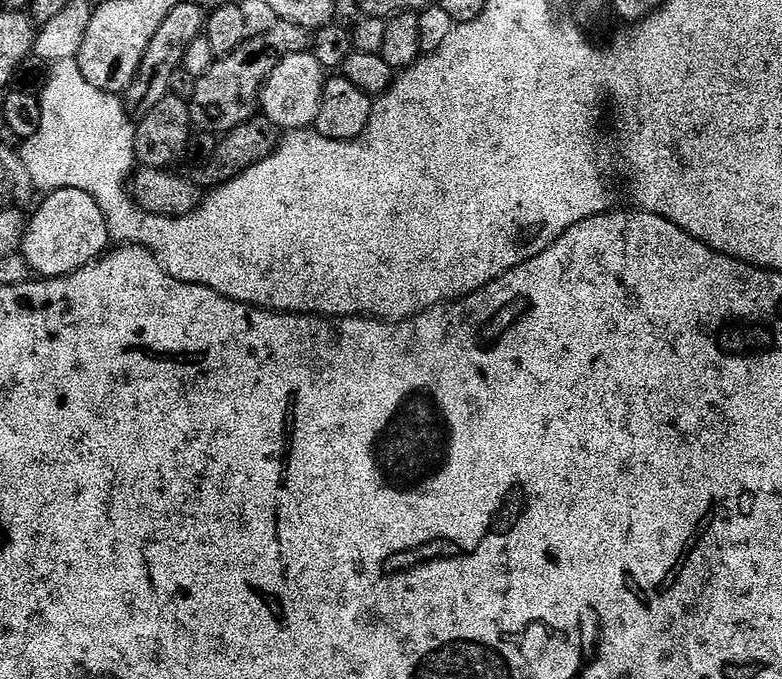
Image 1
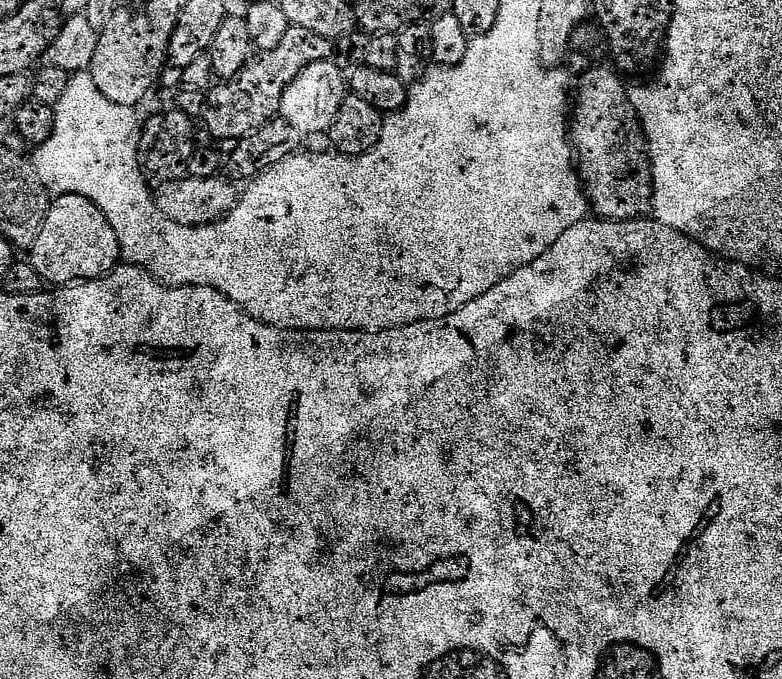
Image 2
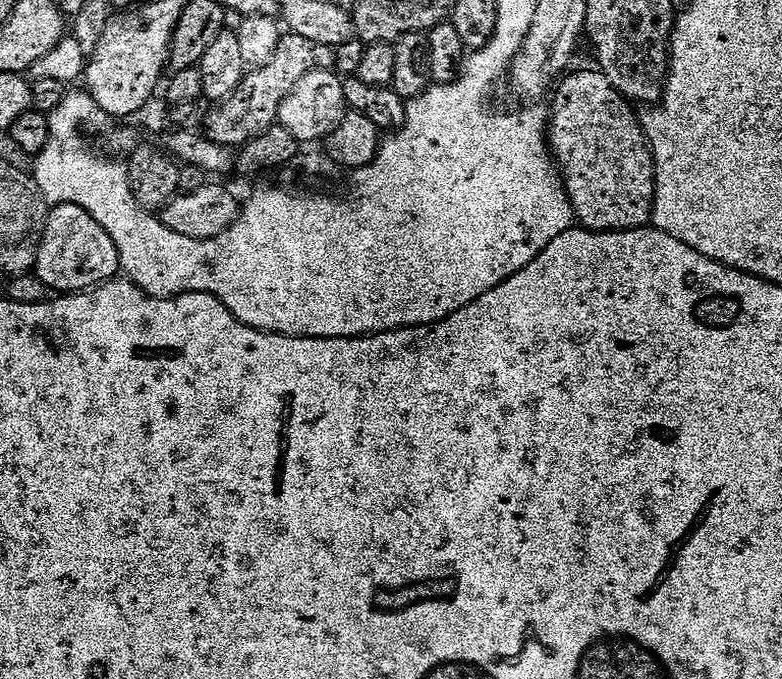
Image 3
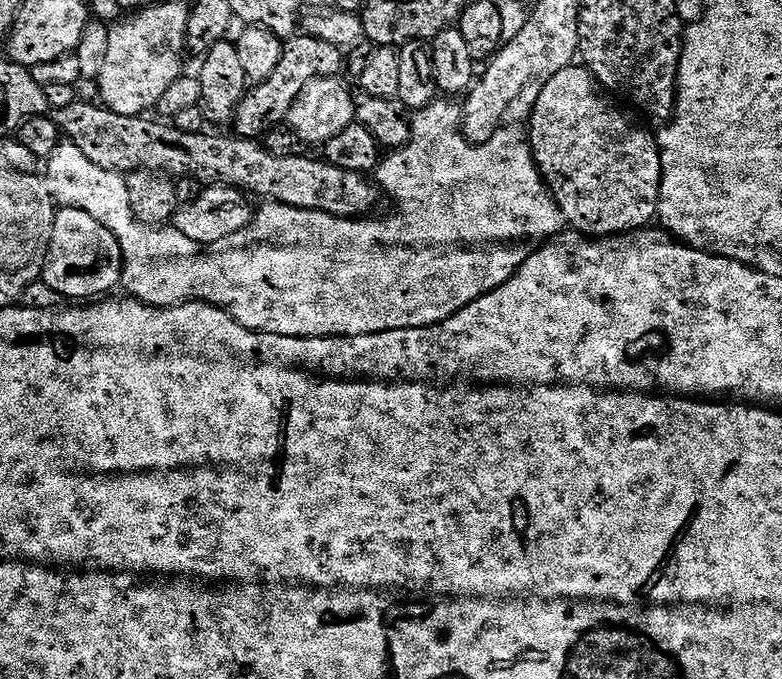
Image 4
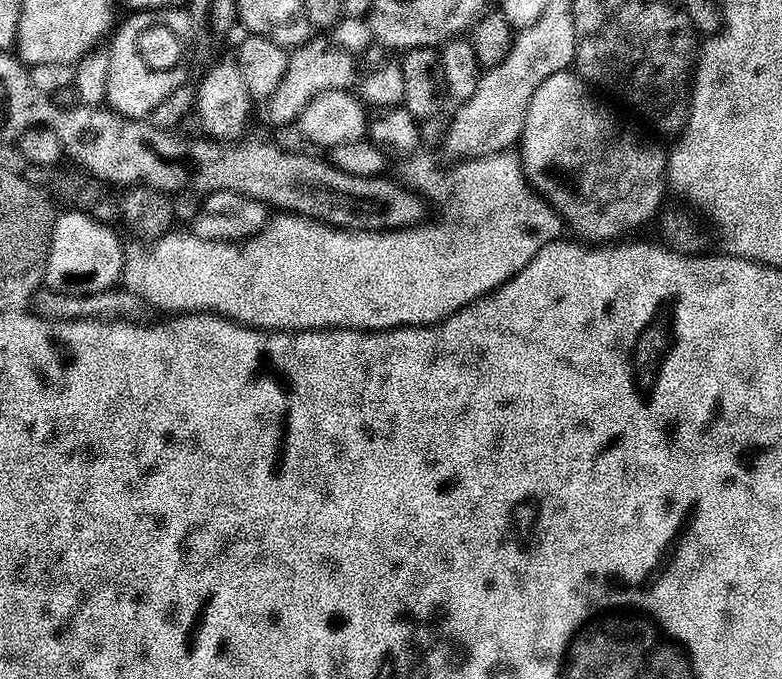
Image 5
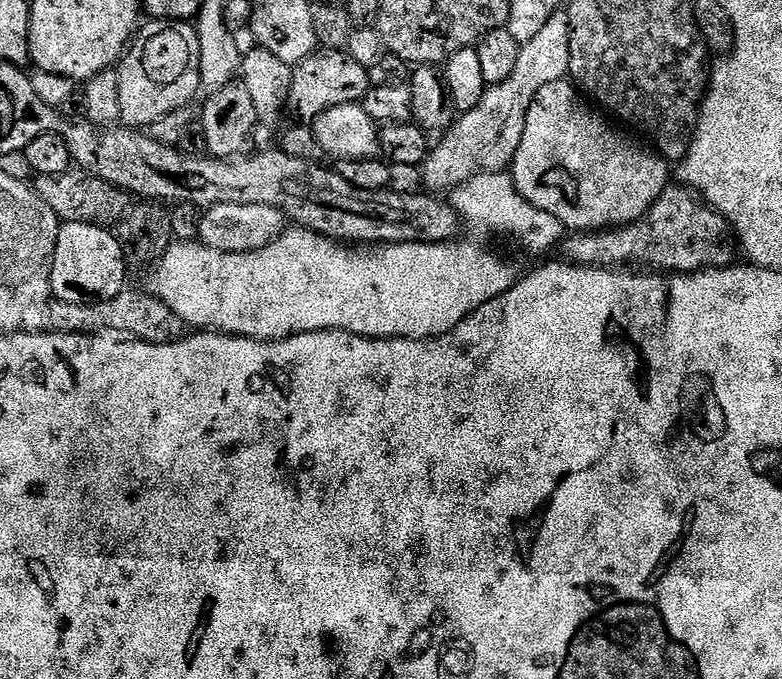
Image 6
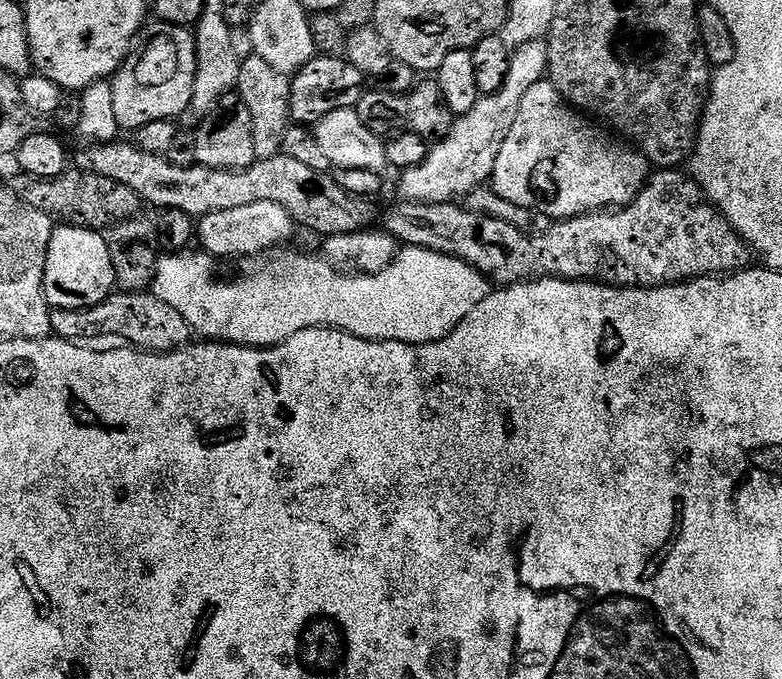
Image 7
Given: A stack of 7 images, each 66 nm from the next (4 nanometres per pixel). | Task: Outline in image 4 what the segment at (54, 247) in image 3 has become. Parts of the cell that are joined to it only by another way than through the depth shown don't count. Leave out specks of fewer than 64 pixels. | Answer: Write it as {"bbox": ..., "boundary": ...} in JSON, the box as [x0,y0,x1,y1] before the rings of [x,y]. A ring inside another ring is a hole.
{"bbox":[42,208,124,302],"boundary":[[[60,208],[54,222],[54,234],[50,238],[48,256],[44,260],[42,279],[46,282],[46,286],[58,290],[58,294],[63,296],[65,301],[88,302],[93,298],[107,297],[111,293],[108,291],[115,284],[117,287],[121,283],[123,274],[124,259],[122,258],[122,250],[120,249],[120,243],[114,238],[114,234],[110,234],[110,230],[106,230],[106,226],[102,222],[90,218],[90,214],[86,214],[82,210]]]}

